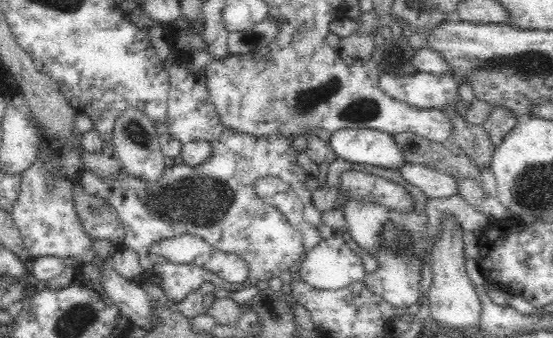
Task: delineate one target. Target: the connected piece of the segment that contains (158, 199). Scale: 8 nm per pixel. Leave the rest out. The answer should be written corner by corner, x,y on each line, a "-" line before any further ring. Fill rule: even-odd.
227,127
210,144
211,153
203,163
195,167
174,164
165,169
165,173
155,184
144,183
143,180
133,178
125,170
120,173
120,178
116,180
103,180
93,172
82,171
83,189
91,195
96,195
98,199
108,201
124,229
123,245
139,254
141,265
145,270
153,270
162,279
160,285
164,287
162,289
164,294
174,302
181,301
193,289
199,289
205,281
211,281
217,288
225,289
229,292
256,286
259,281
270,280
272,277
279,277
285,271
289,272
293,265
298,265
299,259
303,259
305,251
301,237
302,233
289,223
281,210
266,204
255,193
254,185
260,177
275,176
288,183
289,187
299,195
299,200
303,203
304,221
313,227
322,224
322,214
314,207
311,192
305,186
305,180
310,175
297,163
298,148
291,139
279,134
254,137
248,133
241,133
-
185,234
201,237
211,247
219,251
240,255
249,266
248,278
243,283
229,283
212,271
207,271
202,267
197,268
193,264
171,263
166,257
161,257
161,255
150,251
150,245
155,242

